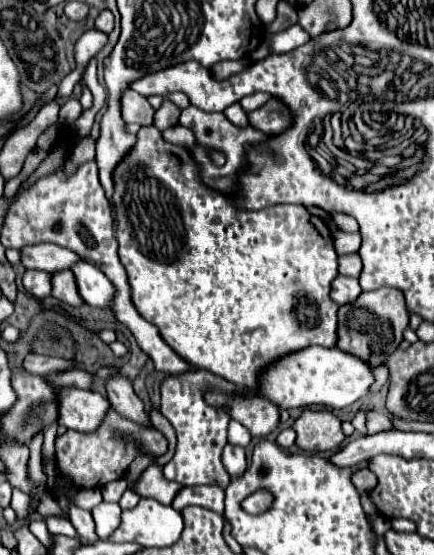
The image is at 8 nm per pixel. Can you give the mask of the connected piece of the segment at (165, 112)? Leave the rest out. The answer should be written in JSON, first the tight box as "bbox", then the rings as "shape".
{"bbox":[155,100,179,130],"shape":[[[163,100],[163,106],[155,112],[155,126],[167,130],[179,122],[179,108],[169,100]]]}

